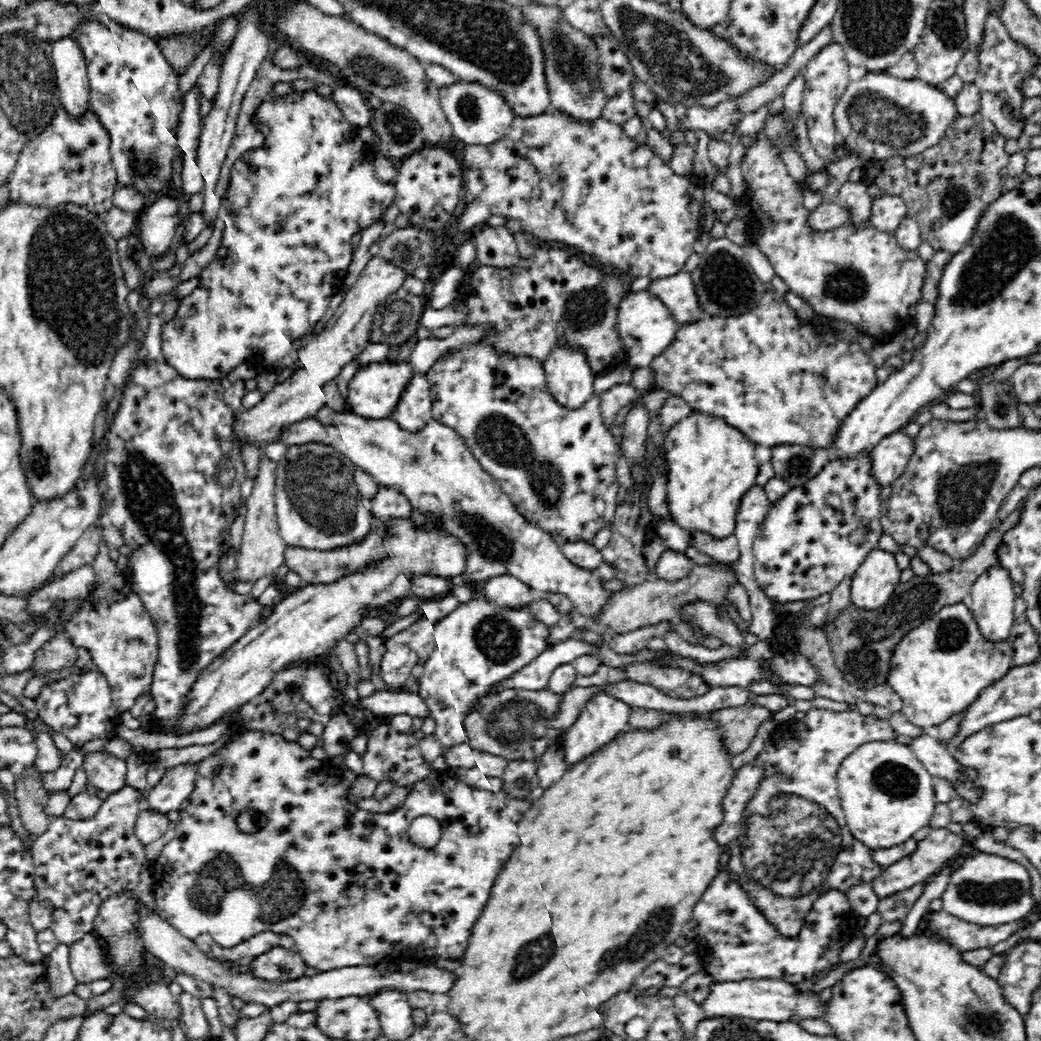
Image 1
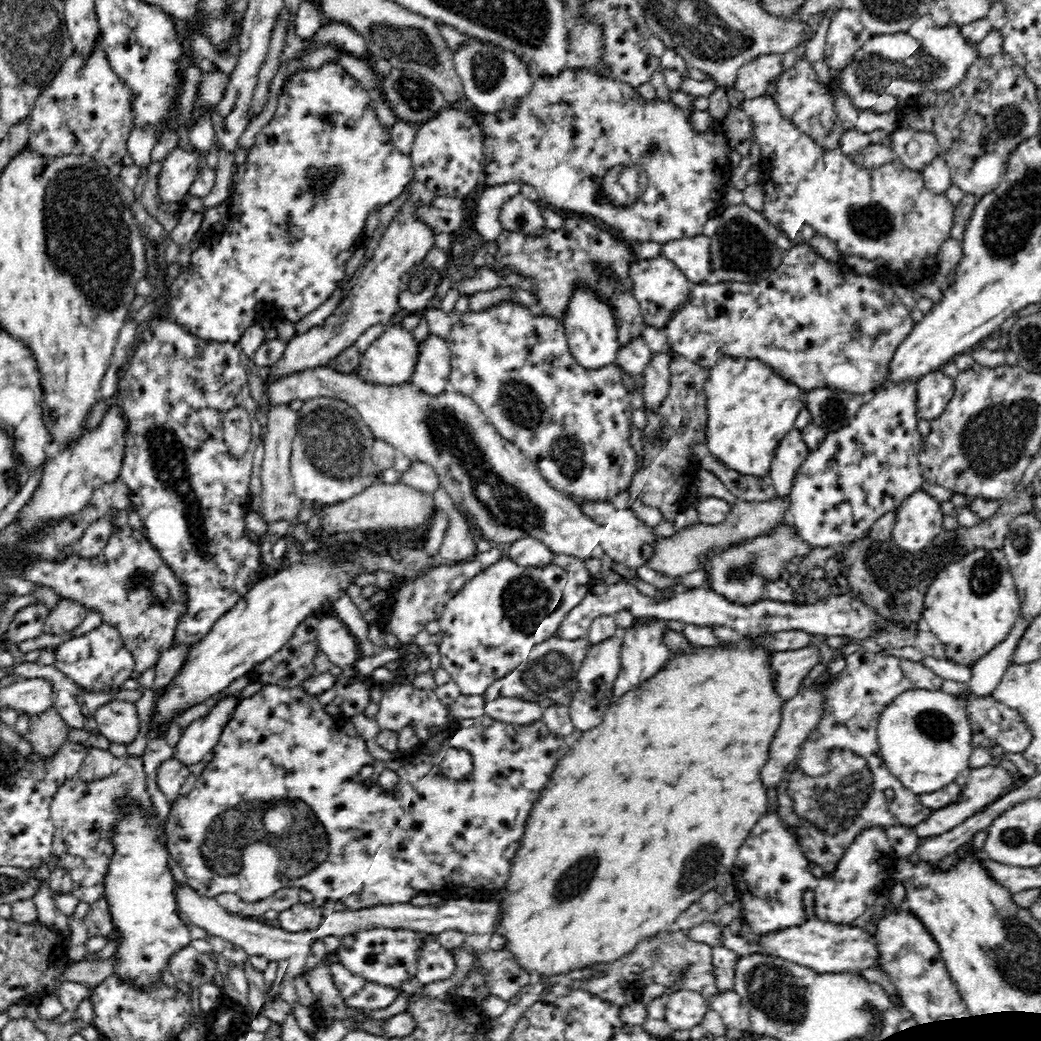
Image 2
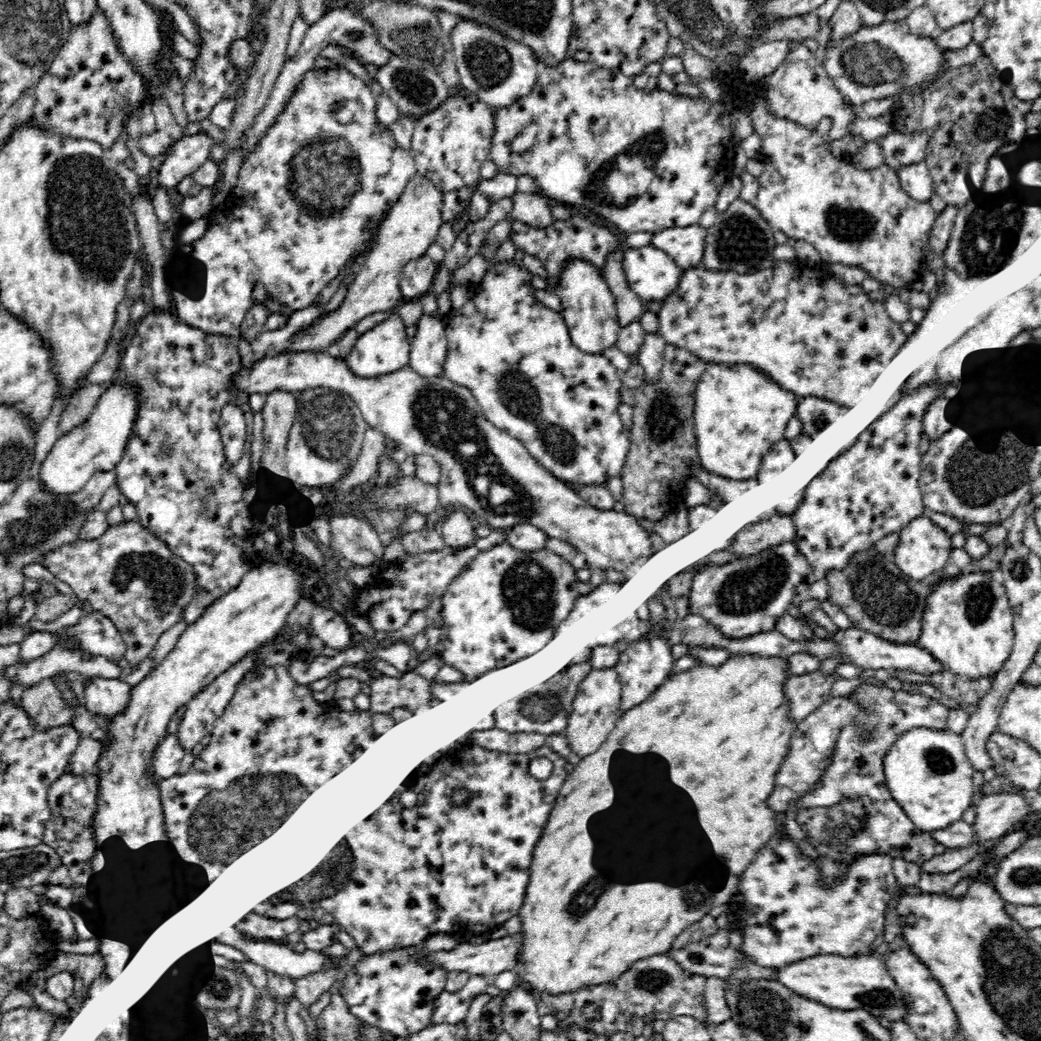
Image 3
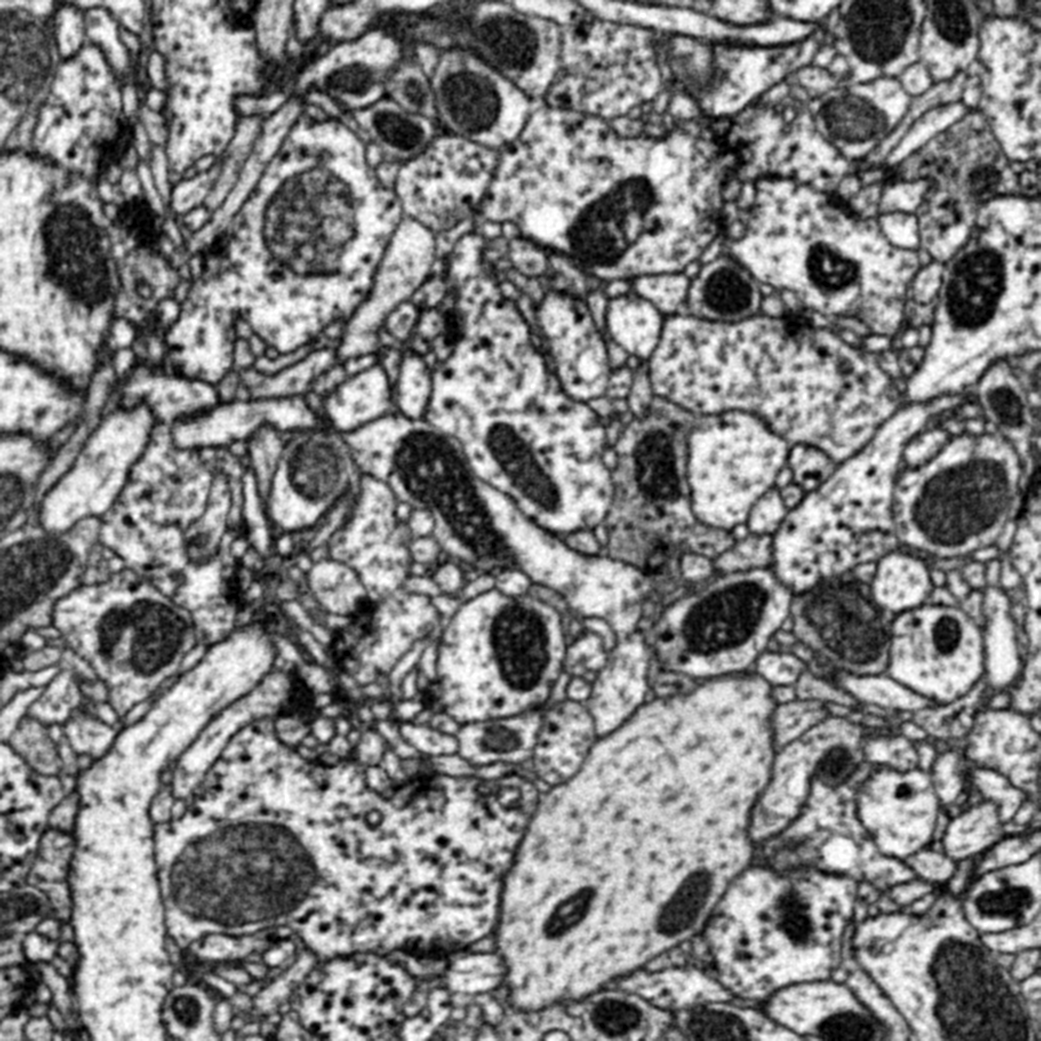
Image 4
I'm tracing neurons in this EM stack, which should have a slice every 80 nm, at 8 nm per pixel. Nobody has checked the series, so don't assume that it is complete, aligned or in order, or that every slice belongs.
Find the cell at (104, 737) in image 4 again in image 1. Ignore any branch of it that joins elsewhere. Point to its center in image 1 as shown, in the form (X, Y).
(108, 774)

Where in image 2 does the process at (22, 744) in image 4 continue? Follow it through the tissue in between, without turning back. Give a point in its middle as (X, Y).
(46, 734)

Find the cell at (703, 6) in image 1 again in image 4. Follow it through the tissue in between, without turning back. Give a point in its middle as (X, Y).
(737, 5)

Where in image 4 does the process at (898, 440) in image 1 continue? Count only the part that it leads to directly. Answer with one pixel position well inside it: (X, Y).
(918, 452)

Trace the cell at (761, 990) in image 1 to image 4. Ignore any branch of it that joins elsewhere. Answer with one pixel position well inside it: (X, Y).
(827, 1009)

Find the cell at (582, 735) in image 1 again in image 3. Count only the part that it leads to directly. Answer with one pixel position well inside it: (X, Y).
(646, 666)

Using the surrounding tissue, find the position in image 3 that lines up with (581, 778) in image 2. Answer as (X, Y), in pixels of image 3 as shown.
(579, 807)

